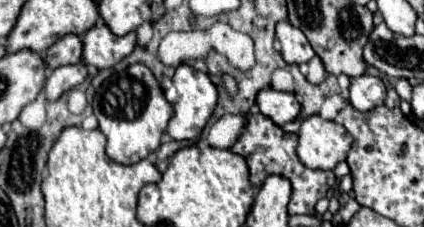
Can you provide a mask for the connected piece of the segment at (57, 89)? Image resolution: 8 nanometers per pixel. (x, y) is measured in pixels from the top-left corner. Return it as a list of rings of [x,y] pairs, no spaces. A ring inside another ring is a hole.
[[[76,63],[76,65],[64,65],[64,67],[58,67],[58,69],[50,71],[48,77],[46,77],[46,85],[44,85],[46,101],[56,101],[66,91],[80,85],[88,75],[86,69],[88,67],[84,63]]]

